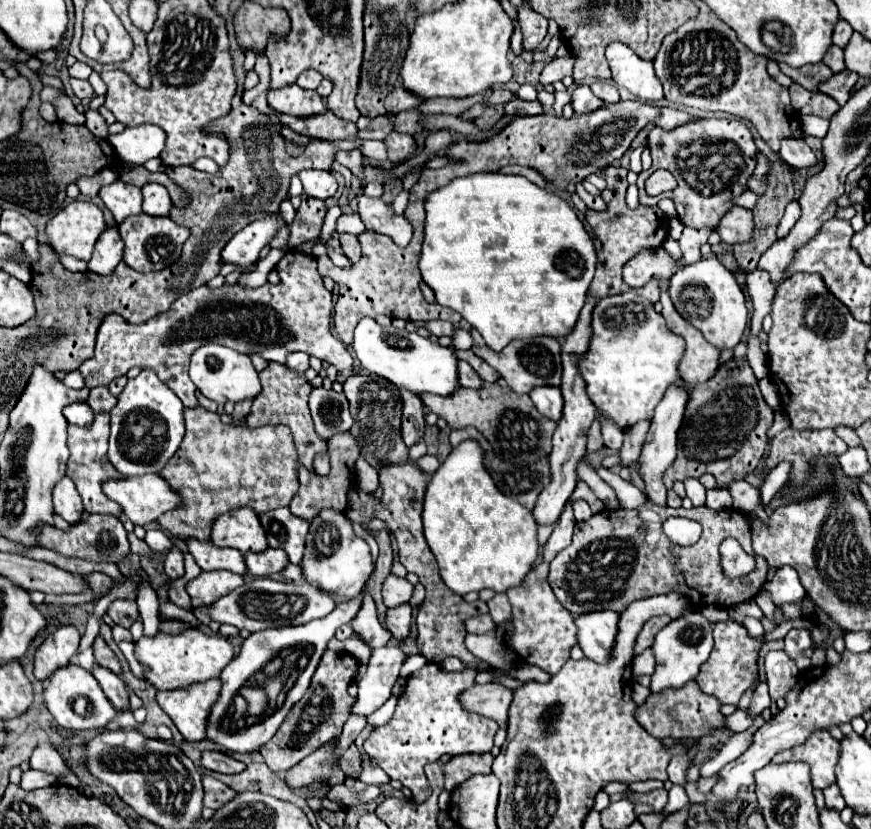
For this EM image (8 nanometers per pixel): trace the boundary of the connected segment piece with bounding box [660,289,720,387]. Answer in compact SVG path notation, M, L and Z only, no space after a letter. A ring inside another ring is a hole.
M660 289L660 303L666 327L670 327L676 335L680 335L686 341L682 361L678 363L678 371L684 383L688 387L694 387L696 383L708 381L710 375L714 375L714 371L718 369L720 351L712 349L712 345L704 339L704 335L678 315L678 311L670 301L668 289Z

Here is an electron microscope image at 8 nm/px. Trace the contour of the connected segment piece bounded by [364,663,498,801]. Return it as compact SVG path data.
M426 663L406 679L392 719L364 741L364 751L378 761L378 767L390 779L400 781L412 791L412 801L424 801L431 793L424 763L438 761L442 755L486 753L494 747L498 723L474 711L462 709L460 703L460 695L468 687L476 685L474 679L476 671L472 669L450 673L436 663Z

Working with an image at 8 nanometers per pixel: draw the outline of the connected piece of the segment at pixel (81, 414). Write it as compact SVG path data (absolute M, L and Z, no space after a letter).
M72 403L64 409L64 417L68 419L68 423L78 425L78 427L86 427L88 421L92 419L92 413L88 415L90 405L88 403Z

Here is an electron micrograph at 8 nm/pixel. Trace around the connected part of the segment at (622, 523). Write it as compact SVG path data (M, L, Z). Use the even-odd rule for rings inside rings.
M646 501L638 509L616 509L602 511L590 517L590 521L576 523L572 543L562 549L550 563L548 583L556 599L572 613L590 613L590 611L616 611L622 613L632 601L662 595L662 593L682 593L694 605L718 605L732 607L736 603L750 601L766 583L768 563L758 557L752 549L750 527L746 525L746 515L736 509L714 511L710 507L692 507L692 509L672 509L668 505L654 505ZM670 515L680 515L694 519L702 525L700 541L690 547L672 545L664 533L662 523ZM734 537L746 553L756 559L756 569L742 579L726 579L722 575L720 559L714 555L714 539Z

